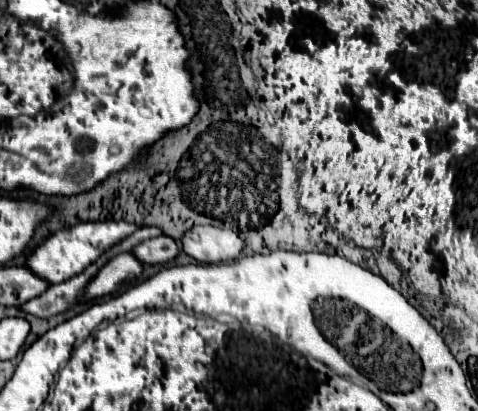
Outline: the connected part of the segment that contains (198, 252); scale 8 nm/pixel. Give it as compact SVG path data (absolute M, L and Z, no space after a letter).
M194 226L182 240L182 250L198 262L226 262L238 258L244 242L238 232L216 226Z

